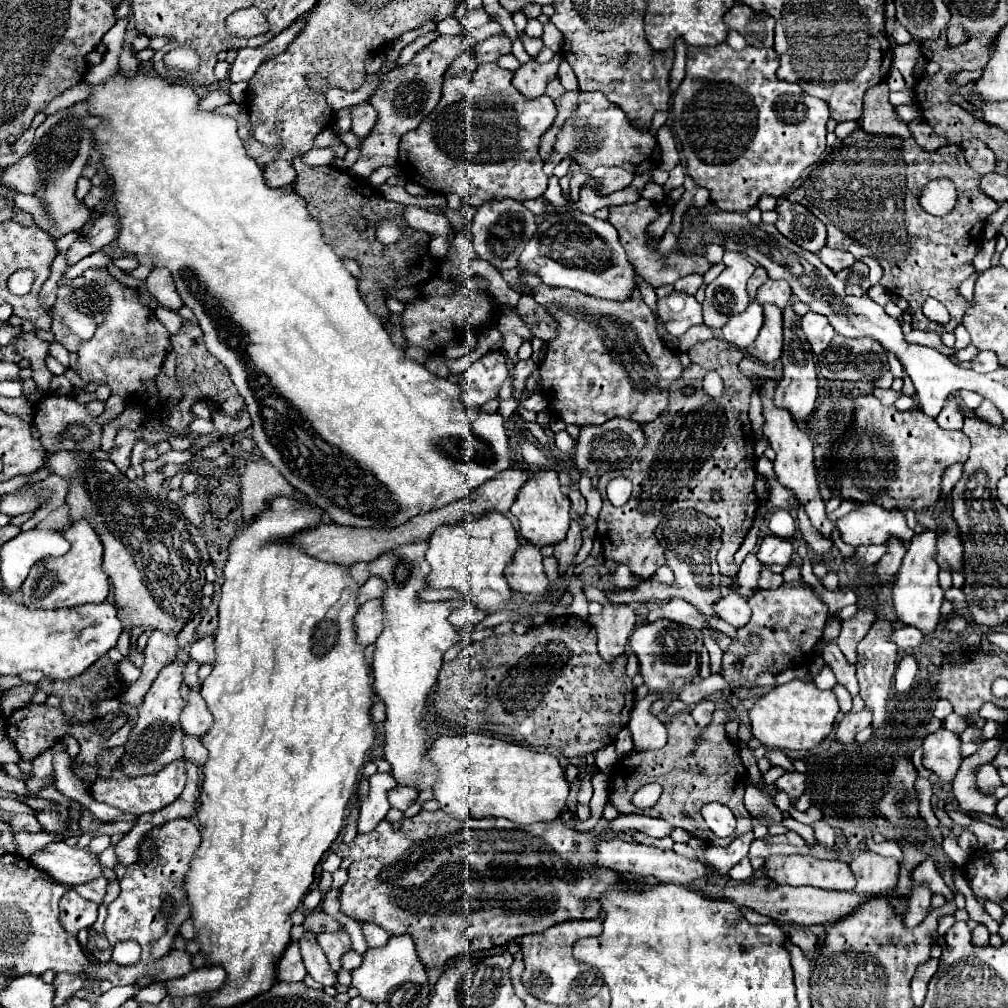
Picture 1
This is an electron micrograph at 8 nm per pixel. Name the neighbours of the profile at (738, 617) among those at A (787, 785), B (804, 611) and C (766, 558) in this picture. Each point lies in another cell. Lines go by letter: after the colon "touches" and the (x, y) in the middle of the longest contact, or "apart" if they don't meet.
A: apart
B: touches (750, 609)
C: apart

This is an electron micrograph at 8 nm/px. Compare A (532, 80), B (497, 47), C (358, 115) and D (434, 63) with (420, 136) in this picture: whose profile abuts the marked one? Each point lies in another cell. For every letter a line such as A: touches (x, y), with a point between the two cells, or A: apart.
A: touches (521, 93)
B: touches (487, 62)
C: apart
D: touches (421, 121)

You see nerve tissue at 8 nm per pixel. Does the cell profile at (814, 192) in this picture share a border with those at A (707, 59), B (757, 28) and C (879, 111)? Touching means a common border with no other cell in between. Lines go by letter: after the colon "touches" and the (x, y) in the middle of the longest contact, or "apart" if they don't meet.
A: touches (797, 181)
B: apart
C: touches (884, 133)

